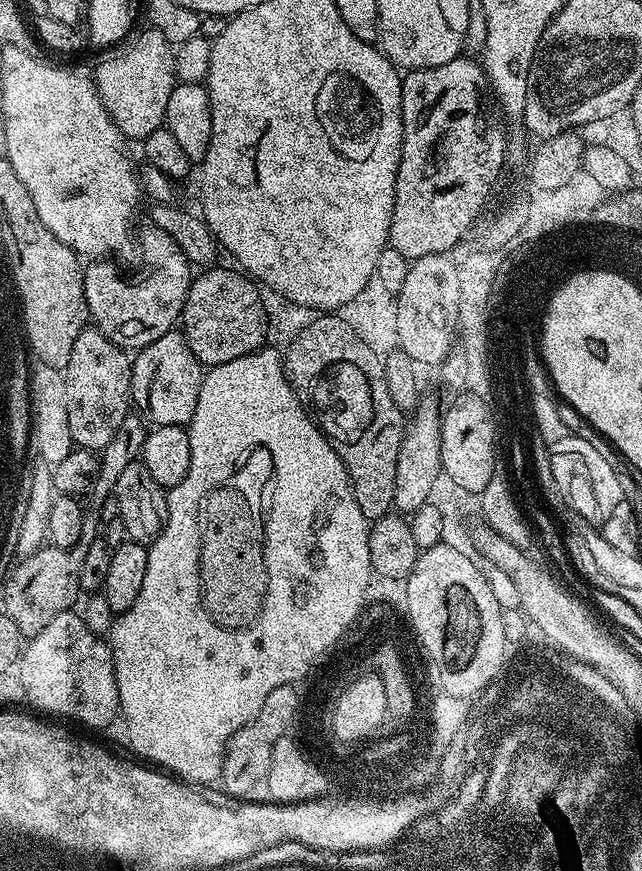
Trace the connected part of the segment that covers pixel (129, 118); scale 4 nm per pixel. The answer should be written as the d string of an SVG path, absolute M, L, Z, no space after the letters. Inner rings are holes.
M148 26L145 29L145 32L136 32L116 44L107 53L109 56L97 66L94 75L96 93L100 95L112 123L121 136L133 136L136 142L143 141L145 136L164 124L166 102L170 102L170 94L178 83L172 57L173 45L156 28Z

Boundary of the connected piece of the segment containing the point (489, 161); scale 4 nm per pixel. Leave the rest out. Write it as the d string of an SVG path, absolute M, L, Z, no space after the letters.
M457 58L442 66L413 68L403 77L402 114L404 115L404 145L400 151L400 165L394 190L394 210L390 218L388 247L408 258L420 253L454 247L460 232L488 192L492 181L502 176L499 171L501 144L498 138L483 133L476 113L476 87L484 76L484 69L472 60Z

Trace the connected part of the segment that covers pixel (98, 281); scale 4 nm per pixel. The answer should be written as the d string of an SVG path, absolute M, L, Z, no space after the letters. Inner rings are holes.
M148 226L145 230L144 260L148 263L148 273L133 284L126 277L120 276L119 270L114 265L104 264L108 262L92 262L89 263L92 265L84 268L84 293L91 323L114 341L119 348L125 350L142 349L150 342L162 338L162 334L173 331L177 327L178 321L184 314L186 294L194 279L194 268L186 258L186 254L182 254L178 242L174 242L174 238L163 232L161 228Z

